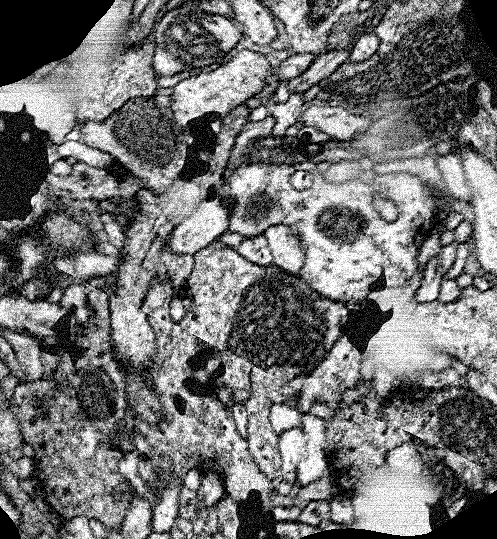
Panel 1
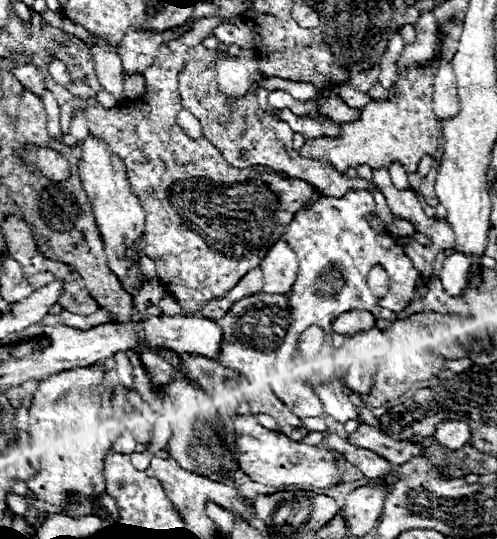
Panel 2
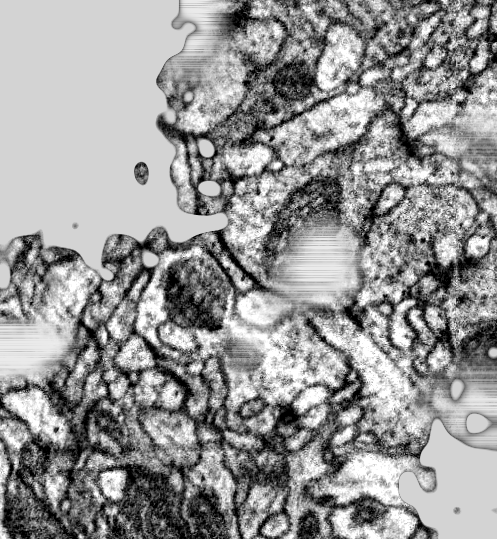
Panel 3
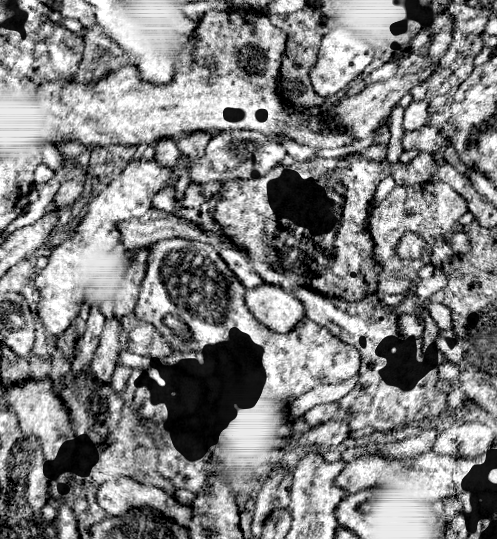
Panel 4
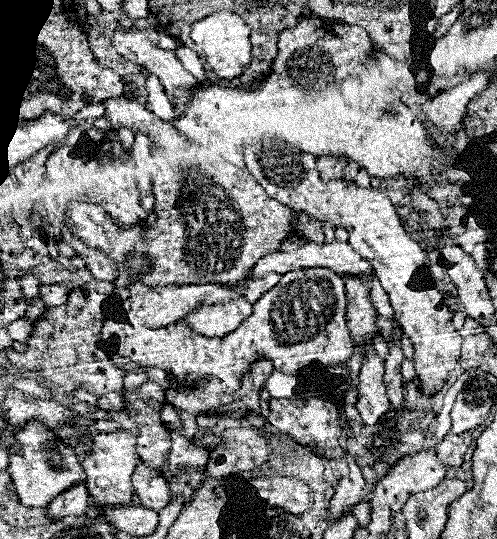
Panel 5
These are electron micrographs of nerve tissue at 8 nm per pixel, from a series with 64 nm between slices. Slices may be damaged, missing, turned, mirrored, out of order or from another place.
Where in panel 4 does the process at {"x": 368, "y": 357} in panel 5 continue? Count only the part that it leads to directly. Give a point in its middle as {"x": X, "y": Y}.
{"x": 103, "y": 364}

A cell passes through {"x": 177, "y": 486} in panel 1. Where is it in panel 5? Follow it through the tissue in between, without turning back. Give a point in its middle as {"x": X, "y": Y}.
{"x": 135, "y": 7}

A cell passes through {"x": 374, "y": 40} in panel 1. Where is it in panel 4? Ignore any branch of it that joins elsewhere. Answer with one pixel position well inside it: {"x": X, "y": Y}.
{"x": 114, "y": 498}

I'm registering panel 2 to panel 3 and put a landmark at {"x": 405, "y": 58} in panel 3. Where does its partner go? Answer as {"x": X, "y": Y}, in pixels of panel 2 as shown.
{"x": 47, "y": 93}

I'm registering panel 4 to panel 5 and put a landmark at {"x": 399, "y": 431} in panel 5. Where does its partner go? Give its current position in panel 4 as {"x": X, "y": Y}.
{"x": 75, "y": 370}

